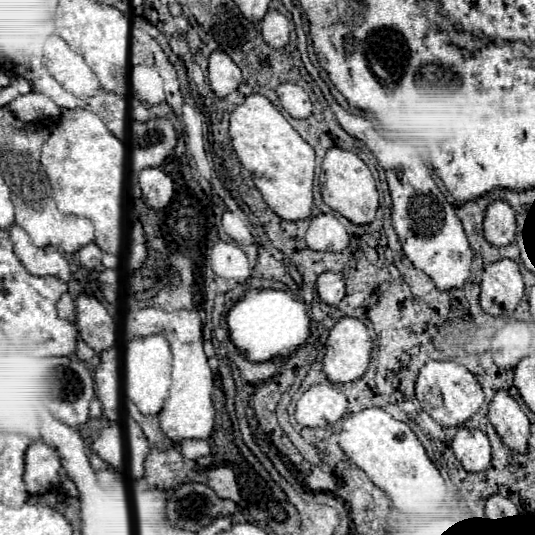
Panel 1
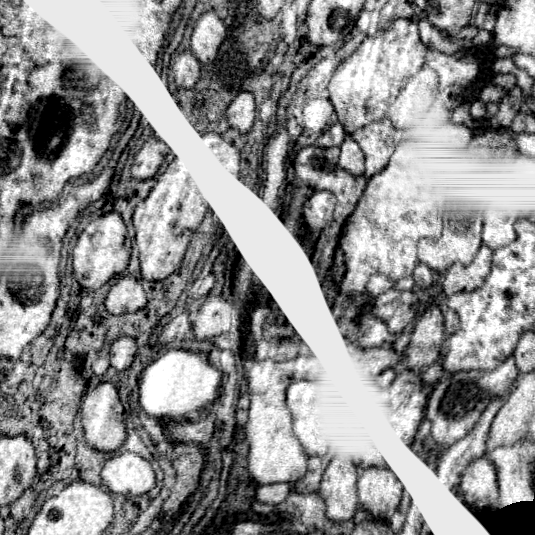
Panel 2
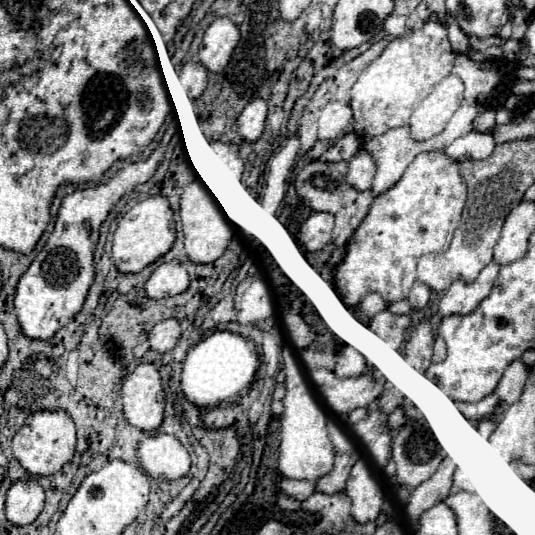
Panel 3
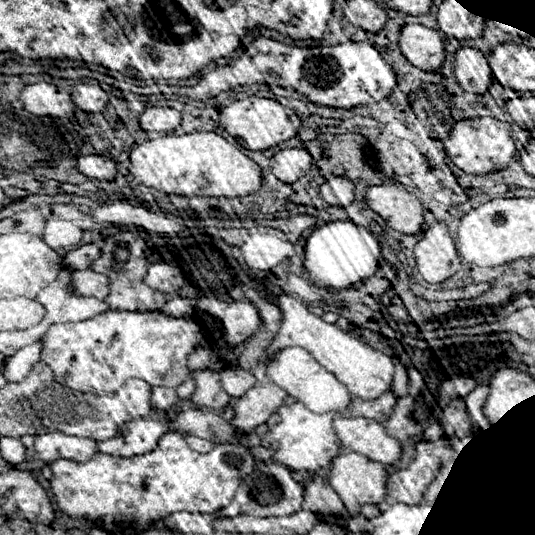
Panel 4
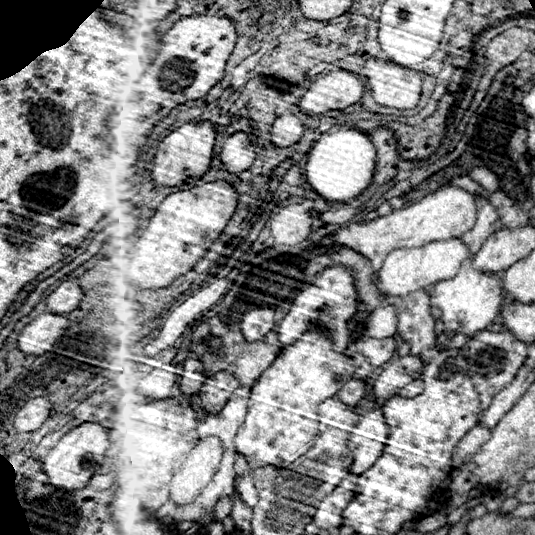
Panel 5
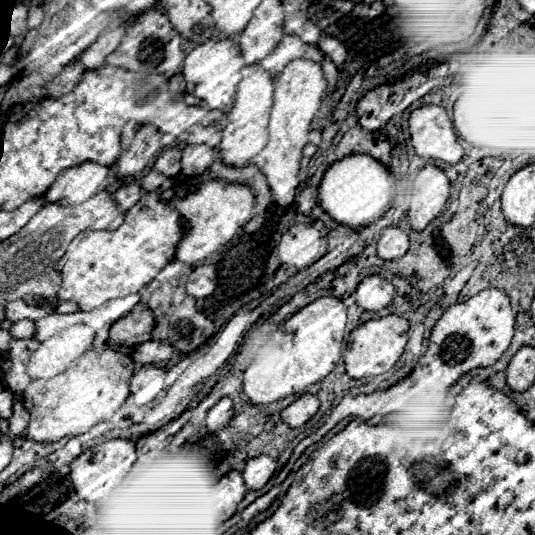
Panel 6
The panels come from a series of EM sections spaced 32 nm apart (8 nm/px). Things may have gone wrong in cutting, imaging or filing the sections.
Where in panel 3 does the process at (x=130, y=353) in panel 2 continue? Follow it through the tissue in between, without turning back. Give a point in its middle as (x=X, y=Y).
(x=163, y=336)

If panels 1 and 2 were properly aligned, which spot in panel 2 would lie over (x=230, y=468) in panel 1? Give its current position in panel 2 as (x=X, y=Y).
(x=234, y=522)

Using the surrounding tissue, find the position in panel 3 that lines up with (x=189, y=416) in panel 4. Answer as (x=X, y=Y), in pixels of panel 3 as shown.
(x=420, y=325)

